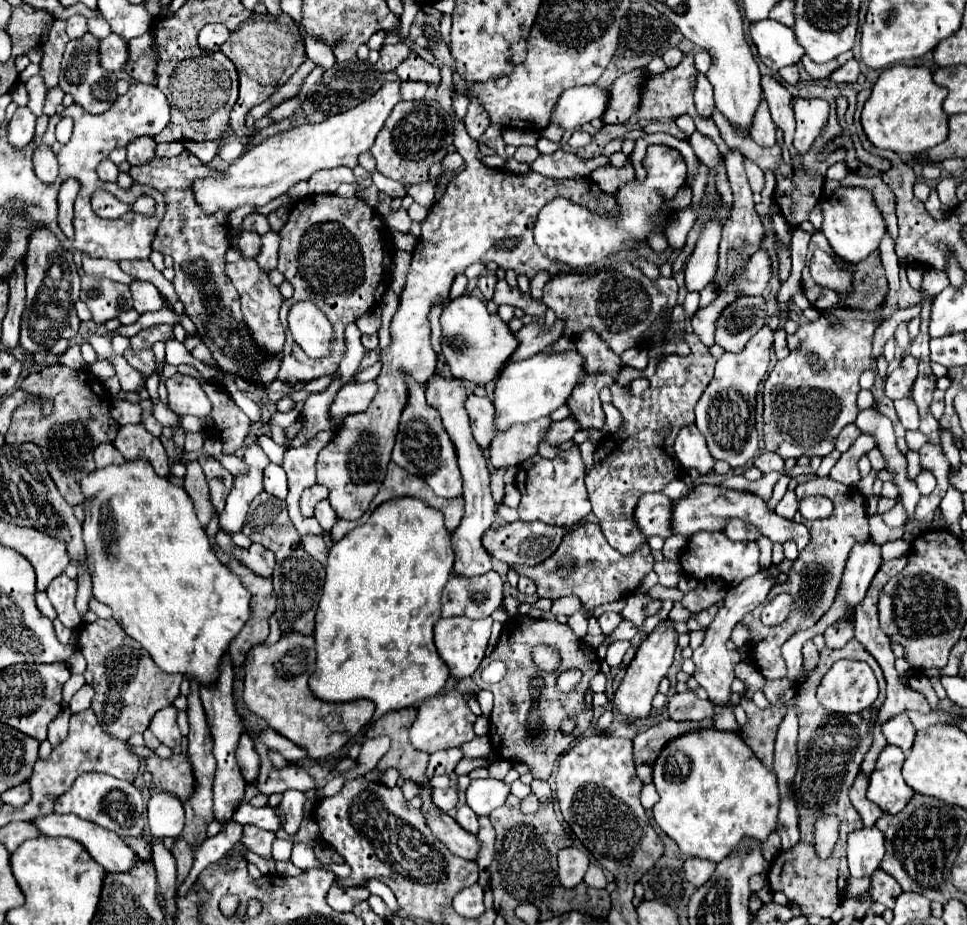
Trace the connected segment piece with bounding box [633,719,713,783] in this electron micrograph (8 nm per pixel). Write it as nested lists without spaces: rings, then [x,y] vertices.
[[[667,719],[667,721],[657,723],[655,727],[639,733],[633,743],[635,743],[635,767],[637,767],[641,781],[643,783],[653,781],[653,765],[669,741],[673,741],[675,737],[681,737],[685,733],[699,731],[699,729],[711,729],[711,727],[713,727],[713,719],[705,719],[699,723],[695,723],[695,721],[677,723],[677,721]]]

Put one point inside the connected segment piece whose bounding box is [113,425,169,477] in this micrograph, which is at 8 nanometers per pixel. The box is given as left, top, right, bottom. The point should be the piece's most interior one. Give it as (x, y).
(134, 442)

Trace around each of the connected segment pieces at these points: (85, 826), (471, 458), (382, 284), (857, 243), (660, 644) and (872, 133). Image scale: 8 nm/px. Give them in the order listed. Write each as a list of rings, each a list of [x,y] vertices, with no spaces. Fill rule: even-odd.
[[[47,815],[47,817],[41,817],[41,819],[35,819],[33,821],[39,831],[43,835],[51,835],[51,837],[71,837],[75,841],[79,841],[95,861],[99,861],[109,873],[129,873],[137,863],[139,863],[139,855],[137,851],[133,851],[117,833],[109,831],[109,829],[103,829],[91,821],[85,821],[85,819],[79,819],[75,815]]]
[[[435,373],[431,381],[427,381],[427,391],[425,391],[427,403],[435,407],[443,419],[443,427],[449,433],[455,453],[457,453],[457,463],[463,475],[463,499],[465,499],[465,515],[459,523],[459,527],[453,531],[453,549],[455,549],[455,565],[453,565],[453,575],[457,577],[473,577],[473,575],[485,575],[491,571],[491,555],[483,549],[483,535],[491,529],[495,523],[497,515],[497,503],[493,501],[491,495],[491,475],[487,473],[487,459],[483,457],[479,445],[475,445],[471,427],[469,427],[469,417],[465,411],[465,399],[467,399],[467,389],[461,383],[461,379],[449,375],[439,375]]]
[[[307,195],[295,203],[291,207],[287,225],[279,231],[279,237],[277,269],[295,289],[293,297],[287,299],[281,307],[281,323],[287,325],[287,313],[297,301],[311,299],[327,315],[335,333],[331,353],[325,359],[307,357],[291,333],[287,333],[277,379],[287,385],[295,385],[299,381],[311,381],[321,375],[335,373],[345,351],[345,327],[377,307],[391,283],[393,243],[383,217],[375,209],[371,209],[359,197],[341,199],[337,195]],[[343,209],[347,209],[349,215],[345,215]]]
[[[839,187],[833,191],[833,195],[823,203],[823,235],[827,235],[833,251],[849,261],[859,263],[863,261],[871,251],[875,251],[887,231],[887,223],[881,215],[881,211],[875,205],[873,195],[863,187]]]
[[[665,621],[659,623],[639,645],[635,659],[631,661],[631,665],[625,671],[625,677],[615,693],[615,707],[619,713],[623,713],[627,719],[643,719],[651,713],[651,701],[657,695],[657,687],[659,681],[667,675],[671,663],[673,663],[673,655],[677,649],[677,637],[679,633],[673,629],[673,621]]]
[[[897,63],[879,75],[879,81],[875,83],[873,93],[863,107],[863,115],[861,115],[863,129],[869,141],[879,149],[891,149],[895,153],[929,151],[931,147],[947,139],[947,113],[943,111],[945,97],[947,97],[947,89],[933,81],[933,73],[927,67],[915,67],[915,65],[911,67],[911,65]]]

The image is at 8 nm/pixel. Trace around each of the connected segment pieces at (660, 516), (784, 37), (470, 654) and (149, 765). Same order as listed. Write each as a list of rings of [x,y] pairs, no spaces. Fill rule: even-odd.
[[[649,493],[639,499],[639,505],[635,509],[635,521],[647,537],[659,535],[667,539],[673,535],[671,509],[673,501],[669,497],[665,497],[663,493]]]
[[[765,19],[751,25],[751,39],[757,45],[761,61],[775,73],[781,67],[795,65],[805,55],[805,49],[797,43],[793,29],[779,21]]]
[[[449,617],[449,619],[439,619],[435,623],[435,645],[437,651],[441,655],[441,659],[449,665],[451,675],[461,679],[461,677],[469,677],[477,671],[477,667],[481,665],[483,657],[485,657],[485,647],[489,643],[489,635],[491,635],[491,625],[493,619],[469,619],[469,617]]]
[[[185,753],[171,755],[169,759],[151,755],[145,759],[145,769],[153,775],[153,783],[161,791],[175,793],[181,801],[185,801],[191,795],[193,773],[189,765],[189,757]]]

